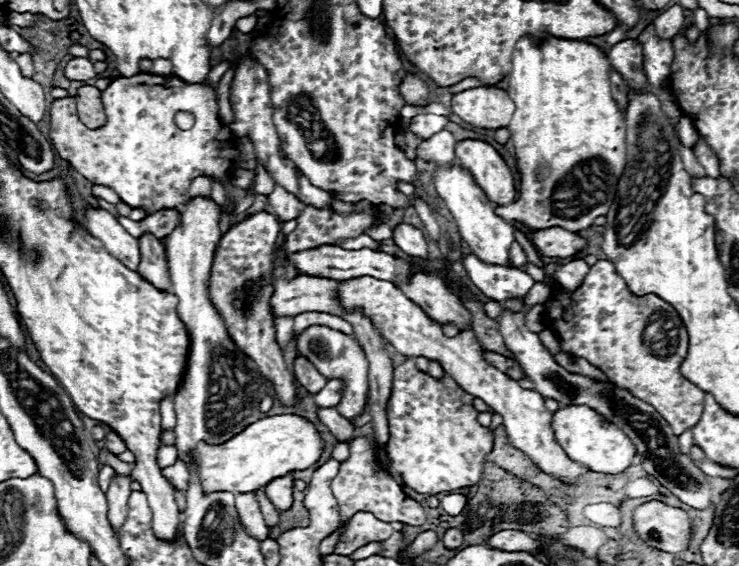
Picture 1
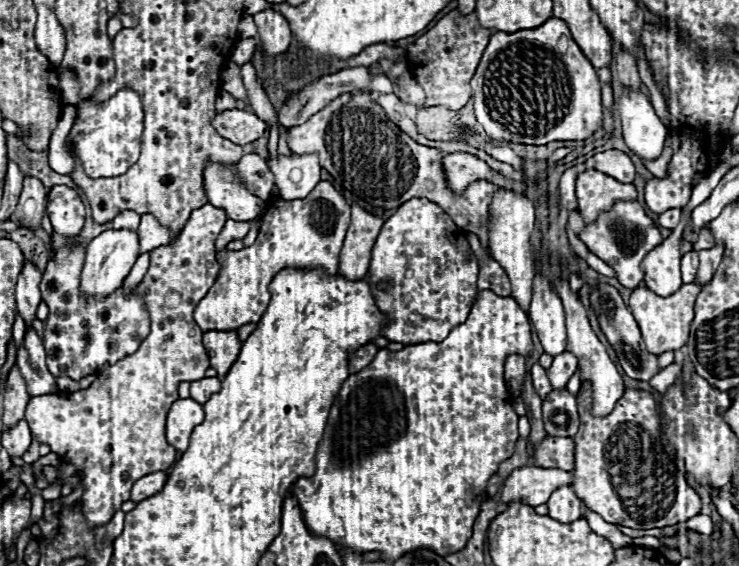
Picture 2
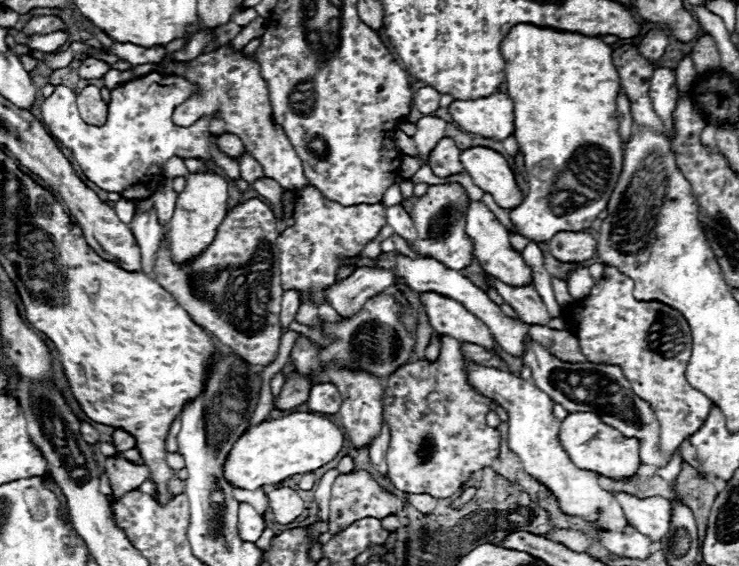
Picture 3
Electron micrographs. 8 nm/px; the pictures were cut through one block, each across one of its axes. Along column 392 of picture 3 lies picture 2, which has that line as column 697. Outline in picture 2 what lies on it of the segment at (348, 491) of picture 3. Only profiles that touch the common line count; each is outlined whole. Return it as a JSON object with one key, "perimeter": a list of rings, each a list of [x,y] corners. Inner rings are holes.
{"perimeter":[[[588,382],[582,384],[576,400],[580,430],[574,436],[576,462],[572,486],[590,510],[610,524],[622,524],[636,530],[672,526],[700,514],[700,496],[686,484],[660,440],[660,416],[650,392],[626,388],[612,414],[604,418],[594,418],[590,414],[592,392]]]}

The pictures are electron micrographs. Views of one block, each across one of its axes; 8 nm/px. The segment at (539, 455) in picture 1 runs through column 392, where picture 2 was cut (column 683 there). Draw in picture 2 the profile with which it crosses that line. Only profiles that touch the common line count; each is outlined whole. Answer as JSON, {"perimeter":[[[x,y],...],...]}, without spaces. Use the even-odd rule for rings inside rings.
{"perimeter":[[[682,284],[682,288],[668,298],[660,298],[648,288],[636,288],[632,292],[628,304],[642,330],[642,338],[646,342],[648,352],[662,354],[662,352],[682,350],[682,346],[688,342],[688,336],[690,336],[690,324],[694,320],[694,304],[696,304],[698,292],[700,292],[698,284]]]}

